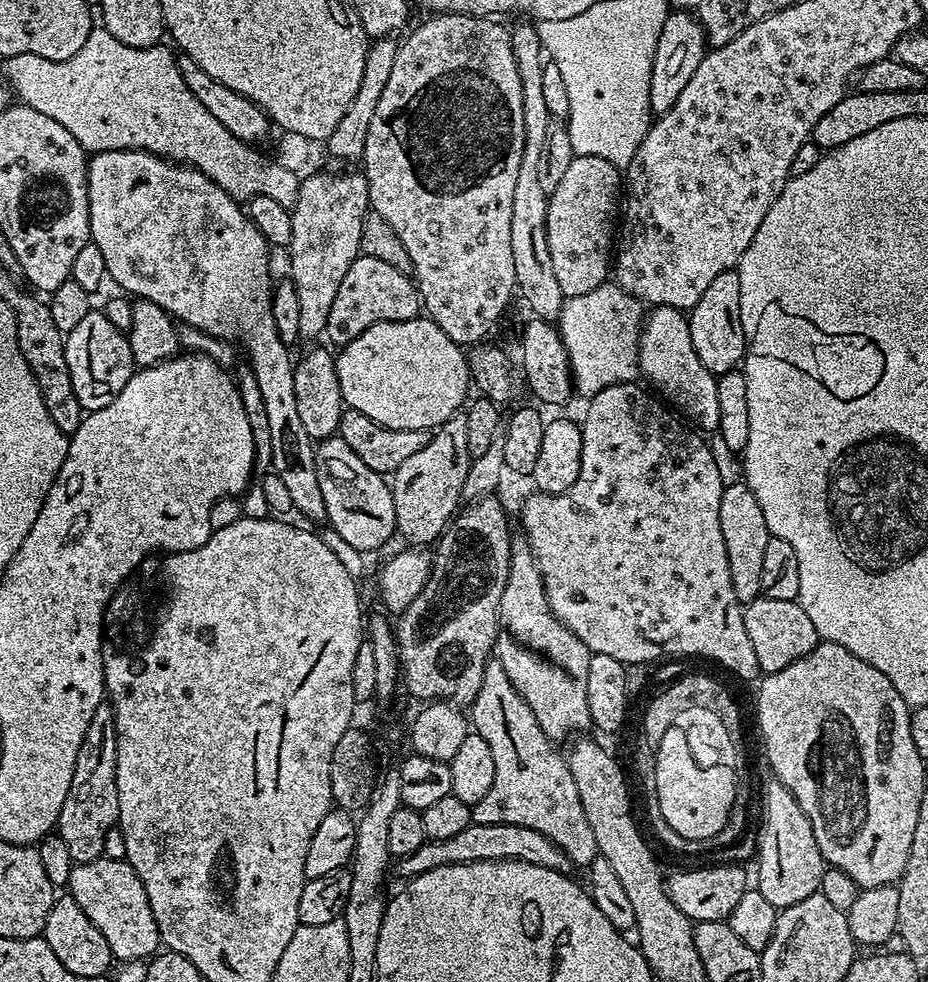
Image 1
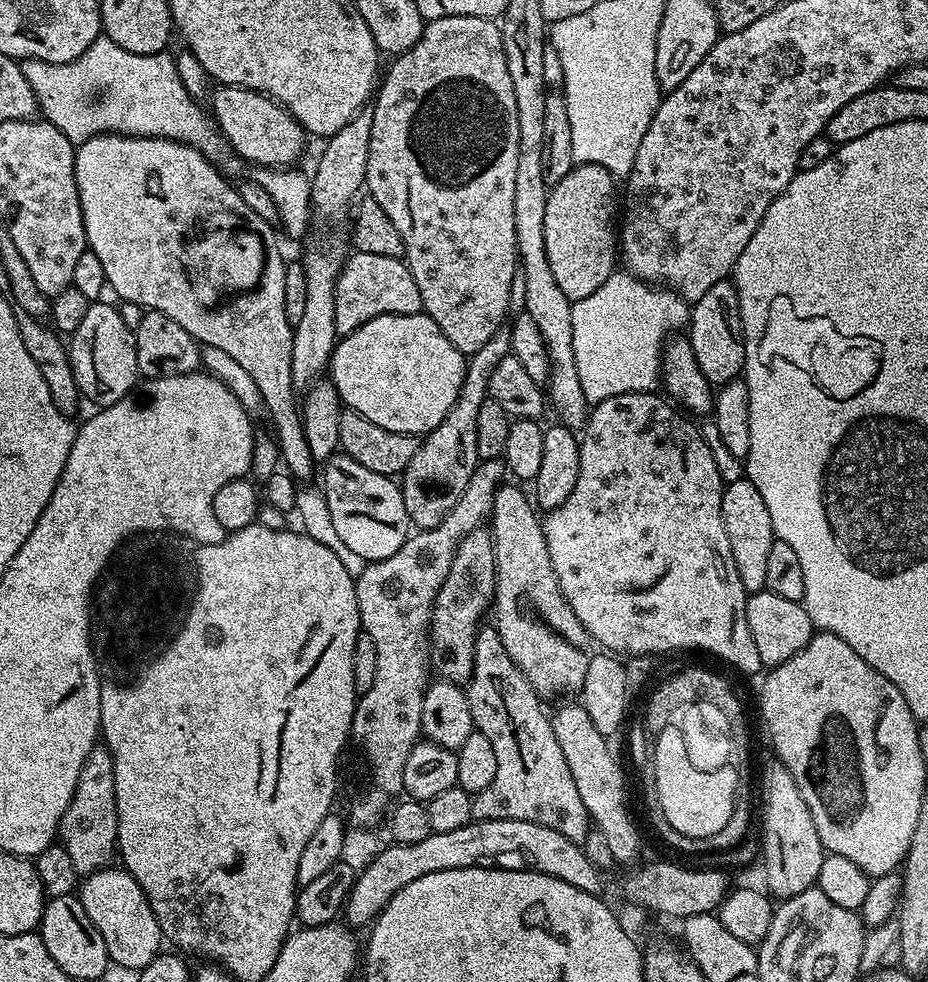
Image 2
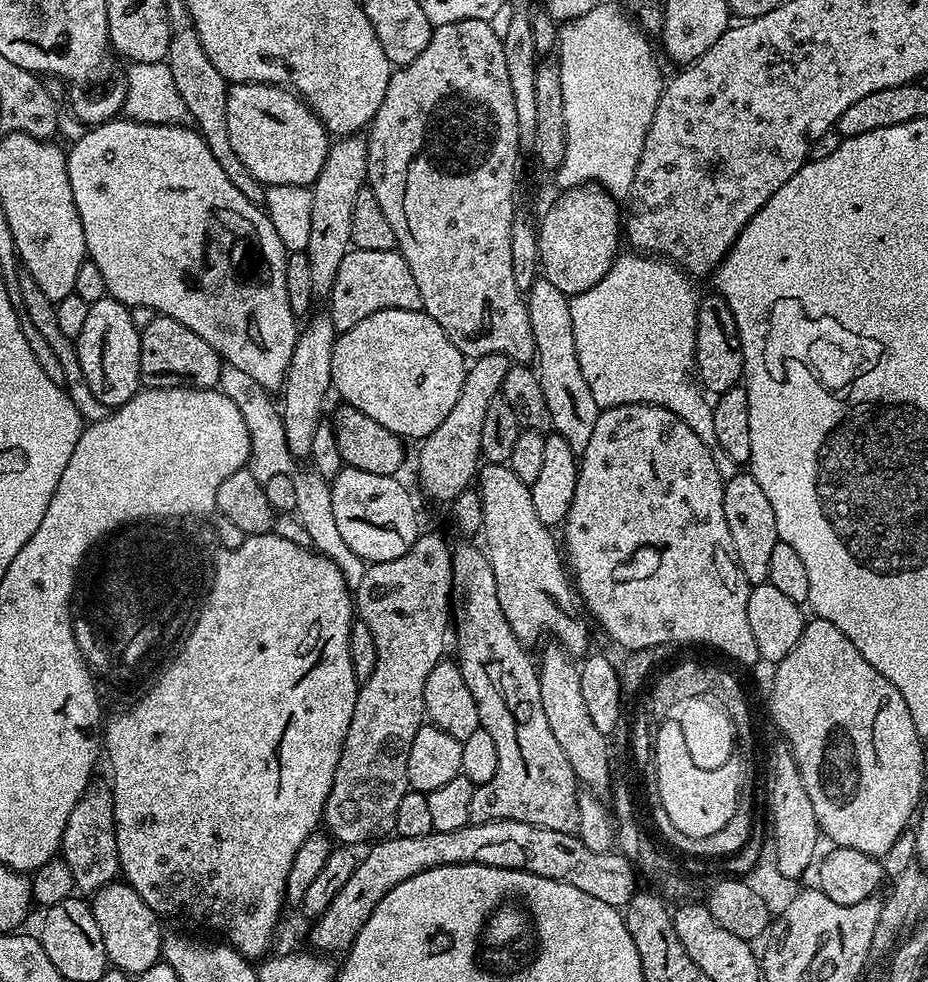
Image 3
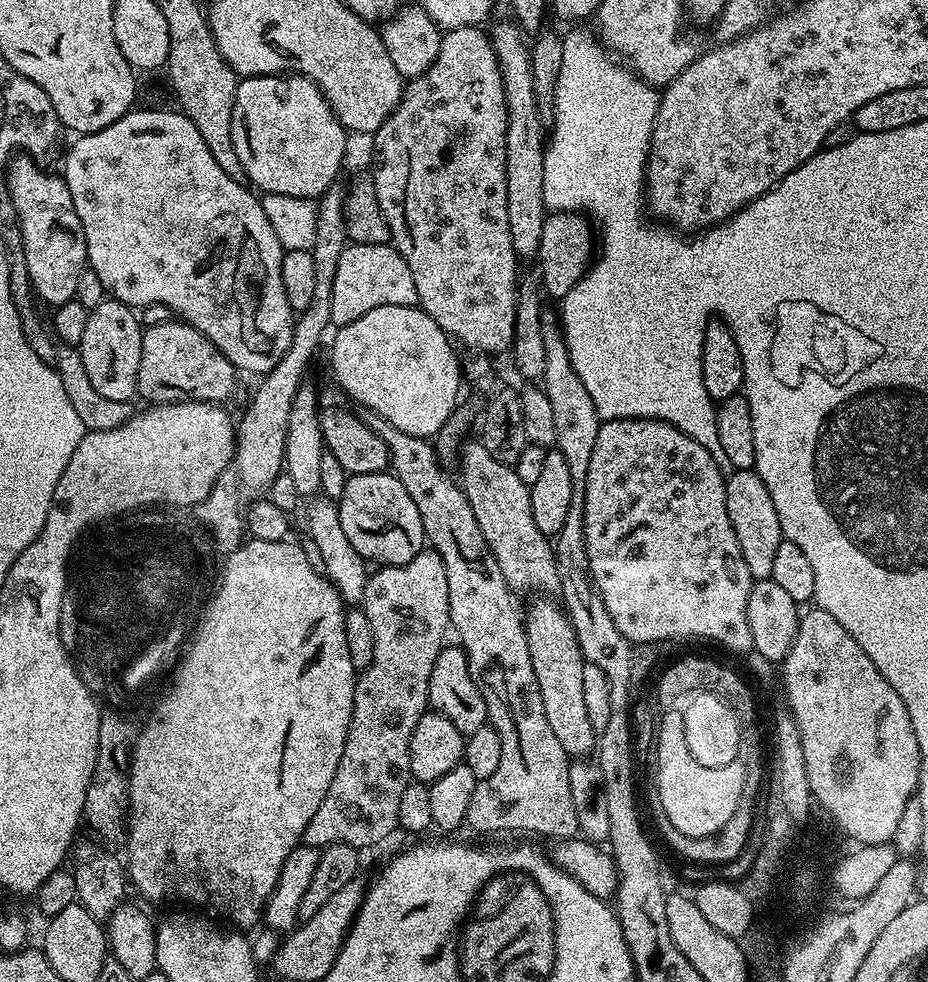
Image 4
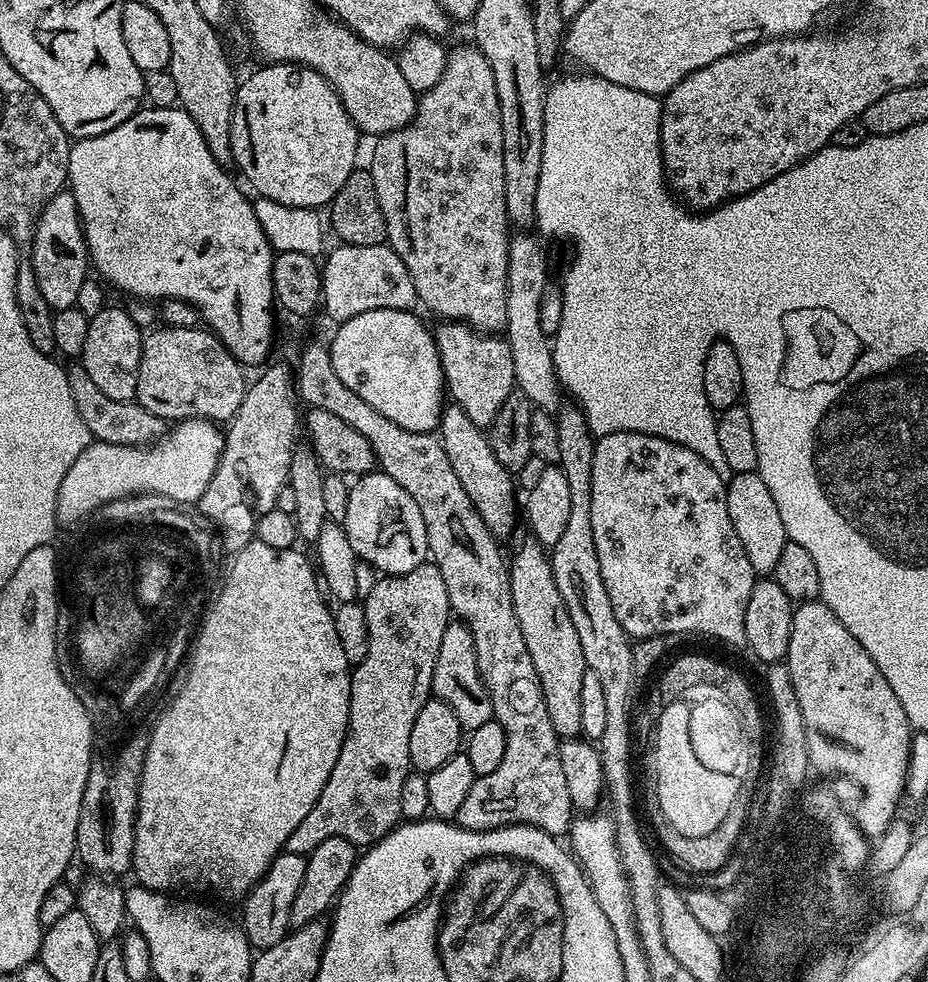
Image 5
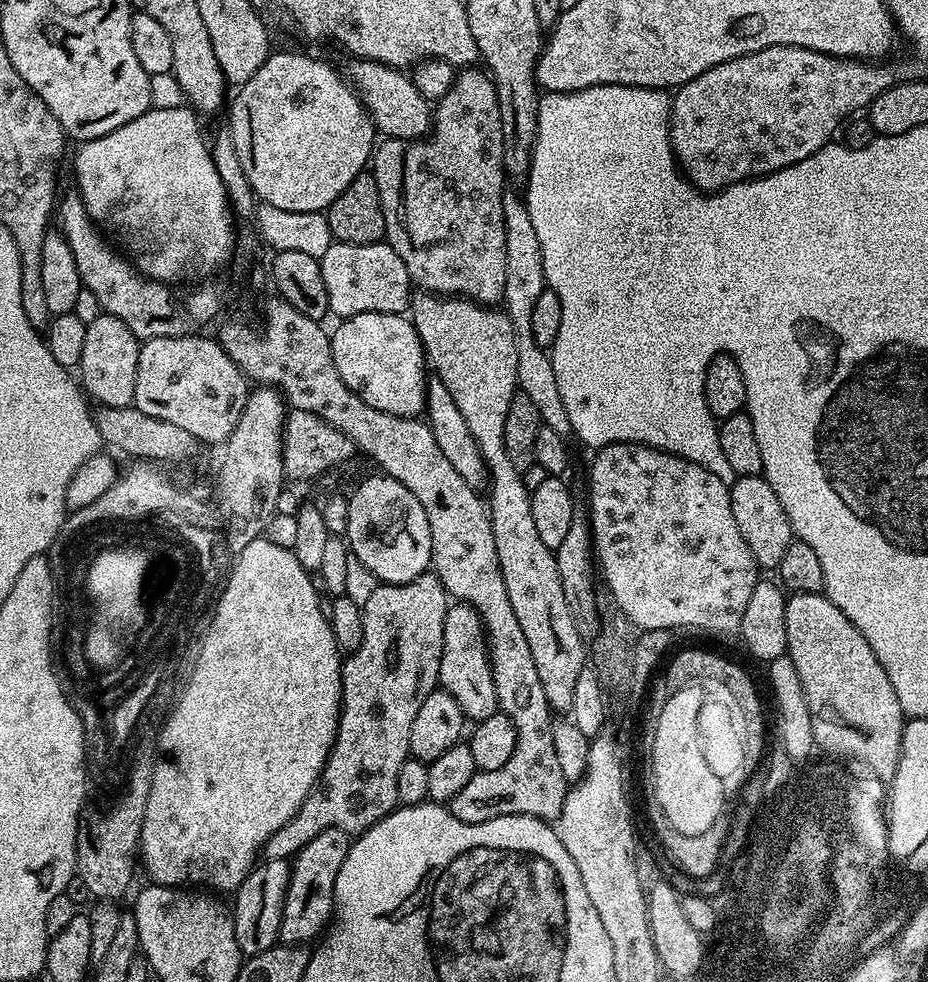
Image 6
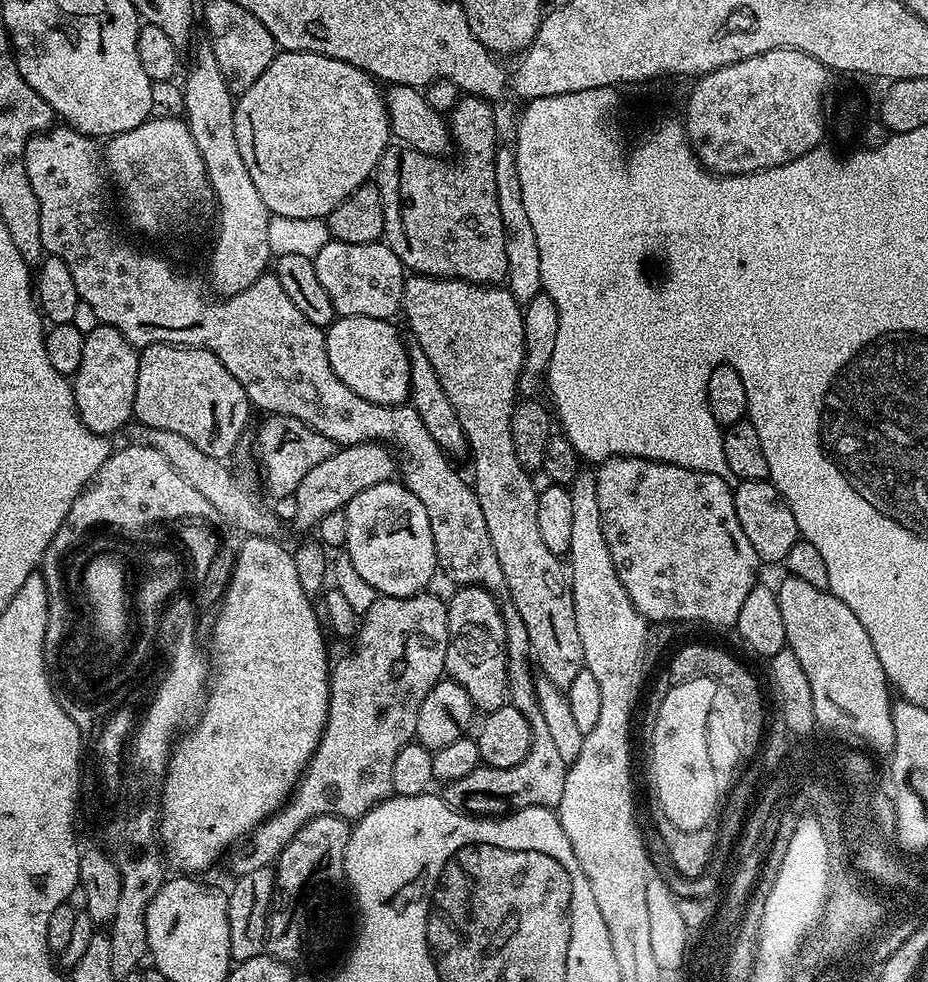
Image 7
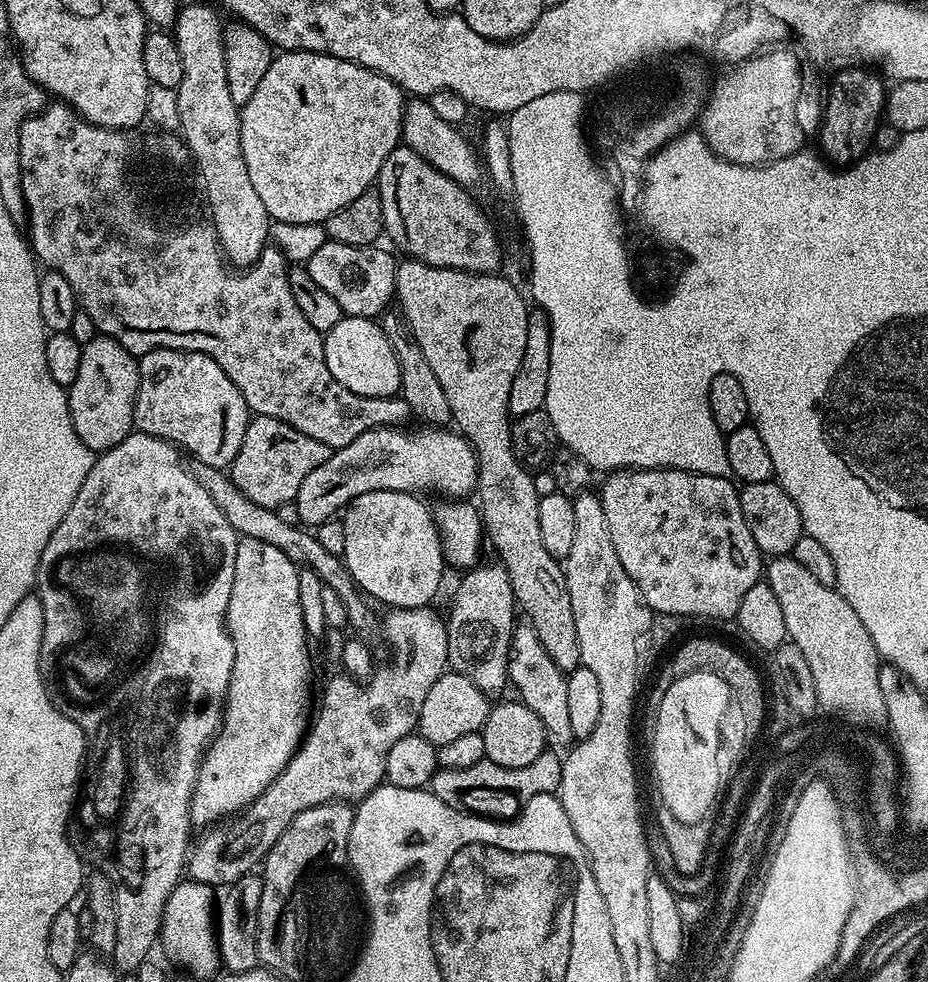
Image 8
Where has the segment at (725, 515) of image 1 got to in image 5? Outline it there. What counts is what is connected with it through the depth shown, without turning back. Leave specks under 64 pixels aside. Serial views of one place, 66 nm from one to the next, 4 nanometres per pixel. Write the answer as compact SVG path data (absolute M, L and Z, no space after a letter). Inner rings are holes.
M759 471L735 473L727 485L726 506L730 510L730 522L734 522L734 534L738 534L738 542L742 542L742 550L746 550L746 558L750 558L750 566L757 577L771 577L774 566L778 566L778 557L782 555L782 546L789 541L774 497L766 482L762 482Z

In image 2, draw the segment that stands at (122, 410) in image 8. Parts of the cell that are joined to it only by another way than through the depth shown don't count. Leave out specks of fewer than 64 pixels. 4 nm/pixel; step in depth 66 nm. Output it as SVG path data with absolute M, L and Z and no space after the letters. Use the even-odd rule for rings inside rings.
M89 303L78 330L70 334L67 349L81 397L87 403L89 400L90 403L96 404L92 406L109 408L137 387L138 354L134 329L122 322L122 314L115 303L104 303Z

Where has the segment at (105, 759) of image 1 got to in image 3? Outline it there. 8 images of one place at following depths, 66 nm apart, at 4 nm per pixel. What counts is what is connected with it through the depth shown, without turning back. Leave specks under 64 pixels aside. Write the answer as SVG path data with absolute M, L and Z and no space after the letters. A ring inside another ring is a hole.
M89 783L88 789L70 812L70 819L66 822L66 830L60 843L62 858L66 866L70 866L70 874L74 874L76 892L80 894L95 894L121 875L112 789L107 783L96 783Z

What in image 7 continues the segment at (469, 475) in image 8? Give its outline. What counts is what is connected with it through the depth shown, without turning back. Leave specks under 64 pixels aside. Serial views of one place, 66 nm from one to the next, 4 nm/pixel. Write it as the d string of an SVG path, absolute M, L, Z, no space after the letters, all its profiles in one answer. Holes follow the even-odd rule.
M379 442L337 447L335 454L326 458L326 462L314 466L314 470L310 470L310 474L298 482L298 490L292 497L296 508L294 520L302 528L315 529L324 516L347 507L349 501L362 490L370 490L370 486L393 479L397 472L398 460L393 449Z

